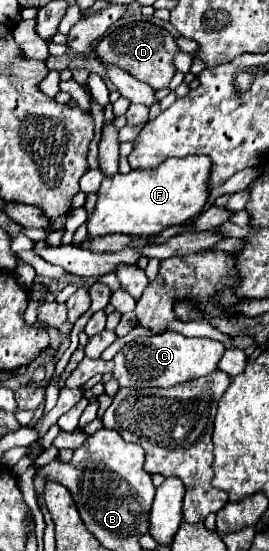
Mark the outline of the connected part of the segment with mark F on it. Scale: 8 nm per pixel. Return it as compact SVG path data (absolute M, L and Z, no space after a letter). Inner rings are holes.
M185 156L185 158L167 158L157 168L131 170L129 174L119 174L119 176L113 176L111 180L105 178L97 192L99 200L97 200L93 218L89 218L87 222L89 236L95 238L105 234L133 234L139 238L151 238L151 236L157 236L167 226L183 224L189 218L199 216L203 206L209 202L209 196L211 196L209 176L211 176L209 156Z

